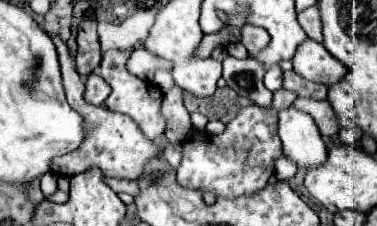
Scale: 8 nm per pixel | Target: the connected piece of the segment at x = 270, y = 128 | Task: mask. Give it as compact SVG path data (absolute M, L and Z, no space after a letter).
M280 89L274 93L270 111L260 109L258 105L250 105L226 125L222 135L208 135L200 141L184 143L182 163L178 167L178 183L188 189L204 189L206 195L224 195L228 199L260 191L268 183L270 175L274 175L274 159L282 153L276 115L280 109L290 107L294 99L296 95L292 91Z

